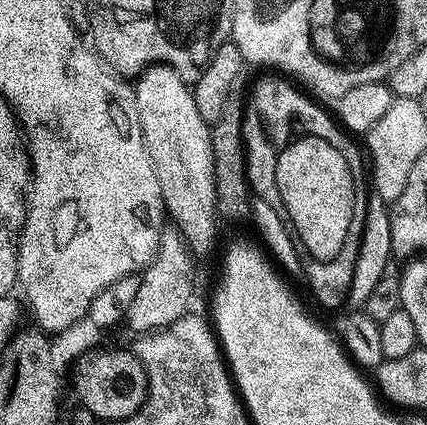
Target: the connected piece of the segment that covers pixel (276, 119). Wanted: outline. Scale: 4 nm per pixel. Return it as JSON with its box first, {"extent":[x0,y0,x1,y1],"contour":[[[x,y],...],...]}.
{"extent":[252,75,352,156],"contour":[[[268,75],[265,81],[260,81],[253,87],[252,101],[256,104],[257,111],[260,112],[261,118],[259,117],[259,120],[262,122],[265,134],[270,138],[273,145],[283,146],[286,139],[291,137],[321,137],[335,142],[337,149],[348,156],[348,143],[352,140],[352,137],[329,114],[328,118],[315,105],[317,102],[303,88],[293,84],[291,80],[281,79],[276,75]]]}

